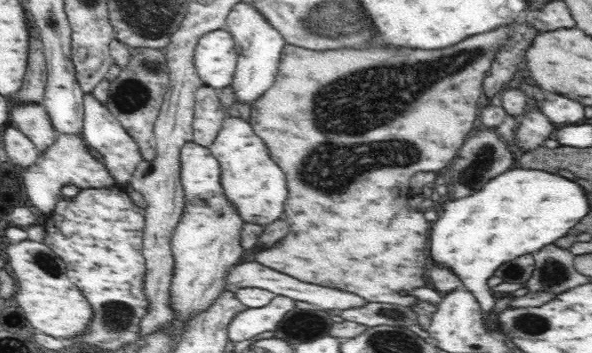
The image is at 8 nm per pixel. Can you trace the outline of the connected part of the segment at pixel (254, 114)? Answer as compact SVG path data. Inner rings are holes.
M500 27L484 35L472 35L463 39L460 43L455 43L450 47L440 49L440 51L420 51L420 49L392 49L382 45L355 50L350 48L340 48L333 50L310 50L285 43L282 50L281 62L276 73L275 81L267 93L262 93L251 104L250 125L260 137L270 158L282 169L286 179L288 179L288 199L286 199L286 221L290 225L290 231L282 241L277 241L272 247L266 248L254 255L254 261L269 267L269 269L284 273L303 283L314 283L314 285L324 285L340 291L350 291L363 297L366 301L378 301L386 299L390 293L399 291L410 291L414 288L426 287L426 241L430 235L430 223L424 219L422 213L414 211L406 199L400 195L396 189L398 177L404 177L406 181L422 172L441 171L448 168L453 159L458 156L459 150L468 139L468 133L474 129L474 121L478 117L478 98L483 87L483 79L486 77L492 62L502 53L501 48L506 39L510 37L512 27Z

